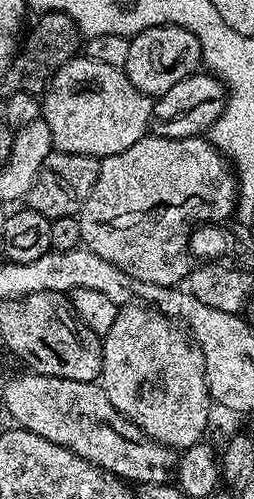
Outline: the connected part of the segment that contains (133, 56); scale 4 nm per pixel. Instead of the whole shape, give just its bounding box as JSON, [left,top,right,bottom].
[124,26,201,96]

